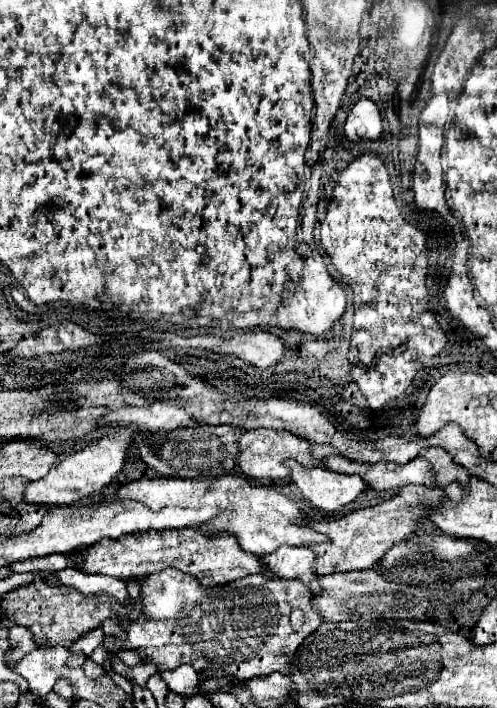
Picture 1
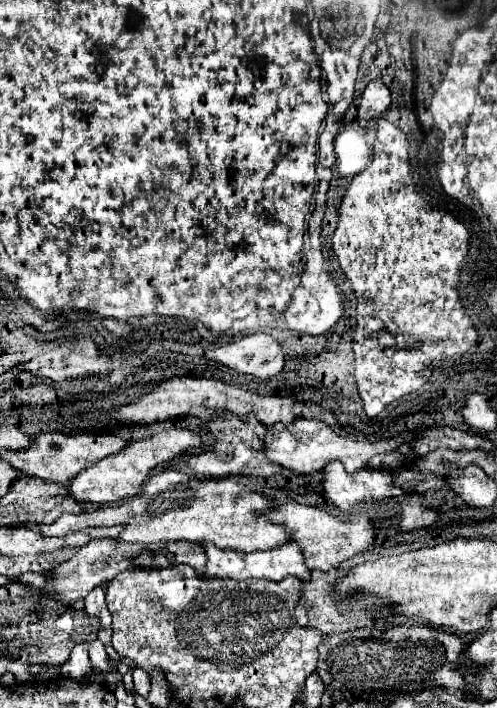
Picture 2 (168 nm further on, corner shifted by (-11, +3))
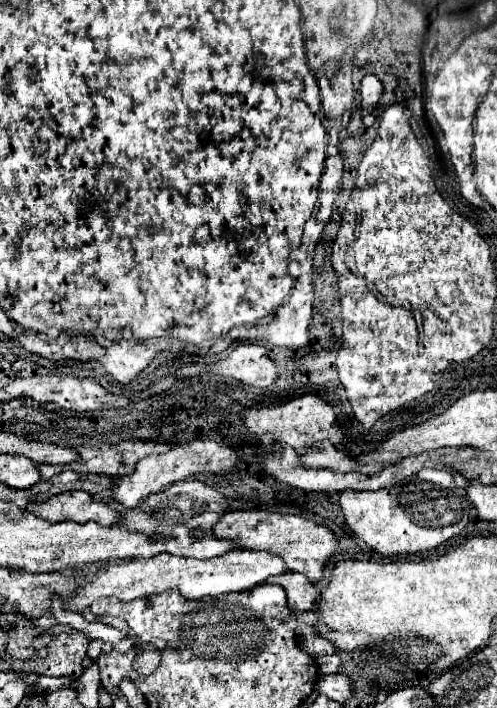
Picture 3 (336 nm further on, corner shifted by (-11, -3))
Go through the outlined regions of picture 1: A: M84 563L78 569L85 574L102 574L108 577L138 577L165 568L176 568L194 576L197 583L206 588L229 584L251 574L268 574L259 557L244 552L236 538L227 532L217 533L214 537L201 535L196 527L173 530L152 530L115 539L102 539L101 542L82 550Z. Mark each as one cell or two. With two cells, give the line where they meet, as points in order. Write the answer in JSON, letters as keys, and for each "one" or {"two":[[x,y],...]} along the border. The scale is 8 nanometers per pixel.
{"A":"one"}

